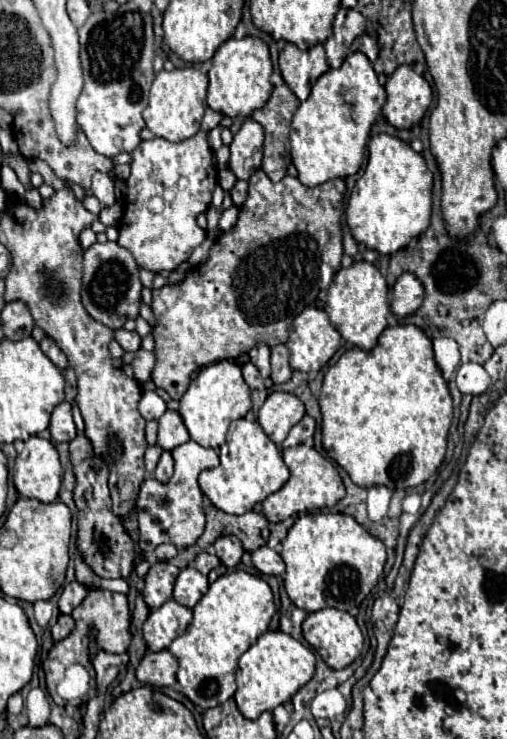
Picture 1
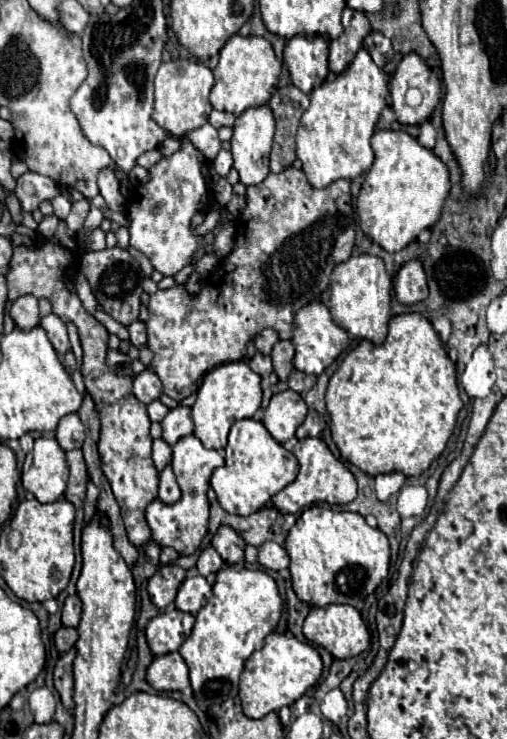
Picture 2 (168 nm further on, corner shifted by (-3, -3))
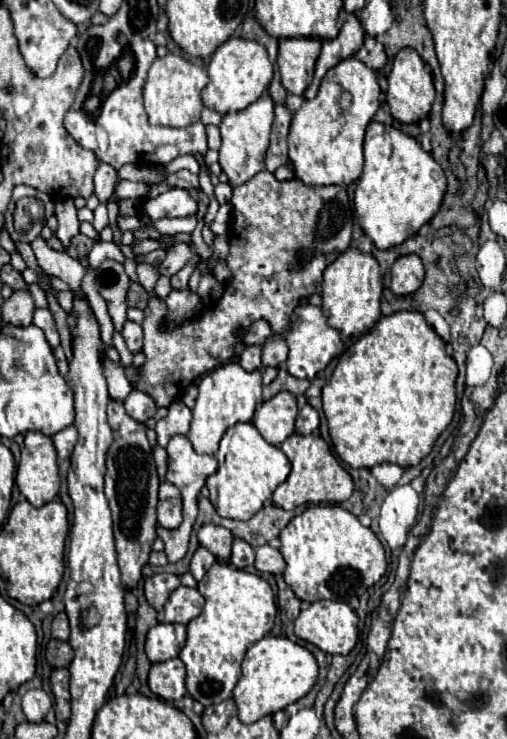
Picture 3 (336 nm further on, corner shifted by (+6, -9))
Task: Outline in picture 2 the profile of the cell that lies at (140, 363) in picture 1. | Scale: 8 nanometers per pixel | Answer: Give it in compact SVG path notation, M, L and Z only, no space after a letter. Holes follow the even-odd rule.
M145 369L143 373L139 373L139 375L135 377L135 381L133 381L133 395L135 395L141 403L149 405L151 401L159 399L161 393L163 393L161 381L159 381L159 377L157 377L153 371Z

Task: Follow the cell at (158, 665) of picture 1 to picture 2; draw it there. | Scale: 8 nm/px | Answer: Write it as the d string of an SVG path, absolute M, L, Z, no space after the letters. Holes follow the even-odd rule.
M167 653L153 659L147 681L157 691L181 691L189 687L189 669L179 653Z

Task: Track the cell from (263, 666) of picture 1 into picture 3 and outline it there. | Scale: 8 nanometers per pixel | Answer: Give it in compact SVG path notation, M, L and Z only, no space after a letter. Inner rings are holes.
M266 635L254 643L242 661L242 677L234 687L234 701L238 707L238 719L242 723L256 723L264 715L272 715L286 709L290 703L302 699L318 679L318 665L314 655L286 637Z

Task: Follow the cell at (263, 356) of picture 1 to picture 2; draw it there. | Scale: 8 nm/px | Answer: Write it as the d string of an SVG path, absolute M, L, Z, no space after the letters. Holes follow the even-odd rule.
M263 329L263 331L255 337L255 347L257 347L259 353L269 355L271 349L273 349L273 345L275 345L277 341L279 341L279 335L277 335L275 329Z

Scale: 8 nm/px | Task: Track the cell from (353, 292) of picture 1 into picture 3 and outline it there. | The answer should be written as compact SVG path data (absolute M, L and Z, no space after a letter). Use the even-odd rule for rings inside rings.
M350 247L324 269L322 311L328 325L340 331L340 335L360 337L368 333L382 317L380 297L382 297L382 275L378 261L372 255L364 255L358 249Z

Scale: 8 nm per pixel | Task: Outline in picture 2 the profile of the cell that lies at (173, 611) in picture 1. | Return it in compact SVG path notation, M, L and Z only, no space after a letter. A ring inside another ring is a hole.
M163 611L147 625L147 643L155 655L177 651L191 634L195 617L182 611Z

